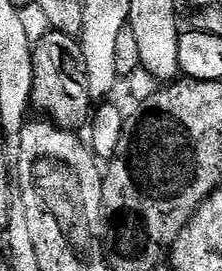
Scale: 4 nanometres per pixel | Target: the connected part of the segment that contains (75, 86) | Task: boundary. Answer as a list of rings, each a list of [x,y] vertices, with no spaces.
[[[48,32],[33,45],[33,91],[31,104],[58,129],[79,131],[92,120],[93,100],[86,83],[85,59],[80,42],[69,35]]]

